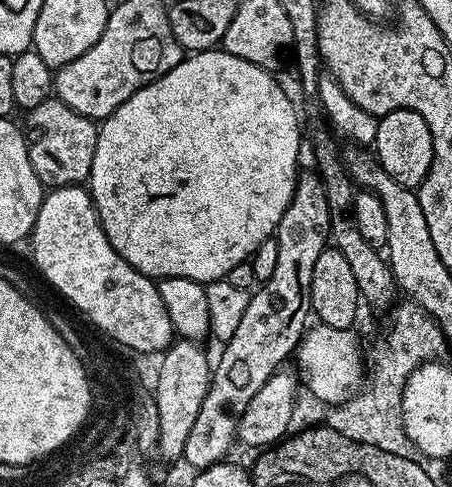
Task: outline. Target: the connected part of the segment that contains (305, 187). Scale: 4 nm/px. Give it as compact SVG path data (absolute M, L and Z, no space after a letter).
M300 172L291 205L285 211L275 237L277 263L273 266L273 275L251 293L249 307L245 307L245 315L241 315L233 339L222 346L223 354L219 362L214 362L208 393L185 442L182 460L188 461L192 470L209 467L230 454L227 452L231 444L236 444L239 420L245 415L245 407L249 407L249 399L265 387L268 379L282 366L279 364L298 350L309 325L307 317L312 316L313 266L321 251L328 248L330 235L325 187L318 173Z

